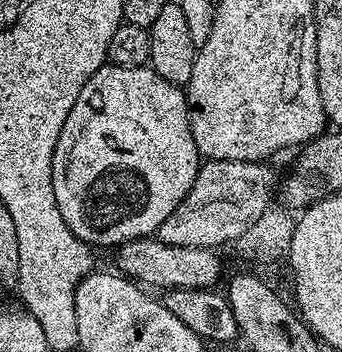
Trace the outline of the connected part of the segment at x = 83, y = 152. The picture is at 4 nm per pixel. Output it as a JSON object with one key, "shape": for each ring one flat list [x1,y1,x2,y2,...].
{"shape":[[105,62,90,82,82,86,82,94,78,94,78,102,70,106,62,134,58,134,52,159,54,202,58,202,66,226,70,226,77,238,89,246,101,244,111,249,155,234,158,226,178,210,182,198,190,194,201,163,202,157,198,146,194,146,194,134,190,130,185,89,166,82,151,66,131,68]]}

